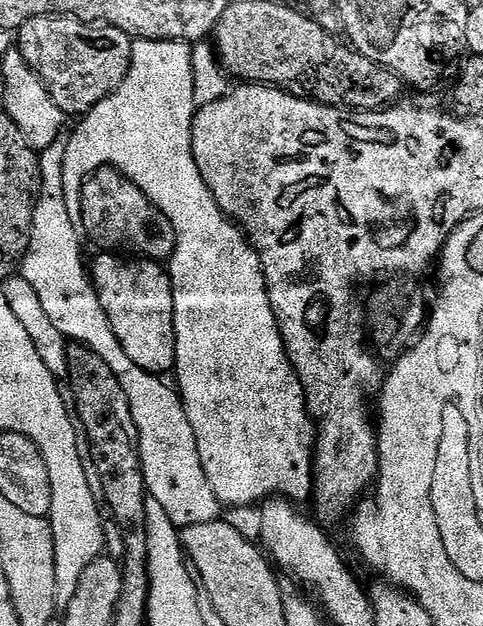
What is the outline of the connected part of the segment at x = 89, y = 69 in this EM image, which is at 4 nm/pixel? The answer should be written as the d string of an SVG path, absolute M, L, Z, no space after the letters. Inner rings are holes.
M67 17L32 19L18 28L19 53L66 117L87 115L128 76L133 40L121 31L112 31L109 39L99 39L92 31L91 26Z

